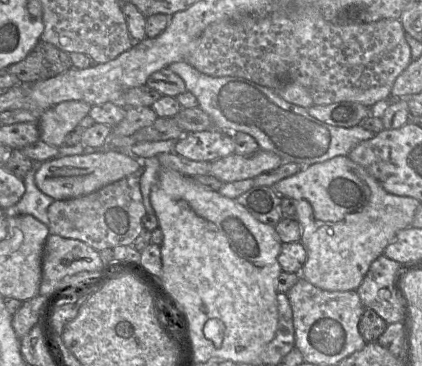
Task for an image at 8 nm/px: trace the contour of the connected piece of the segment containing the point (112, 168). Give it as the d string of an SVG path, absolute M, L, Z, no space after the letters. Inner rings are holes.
M103 147L99 151L81 155L56 157L43 162L34 176L37 188L54 200L68 200L100 190L140 169L139 163L129 156Z

